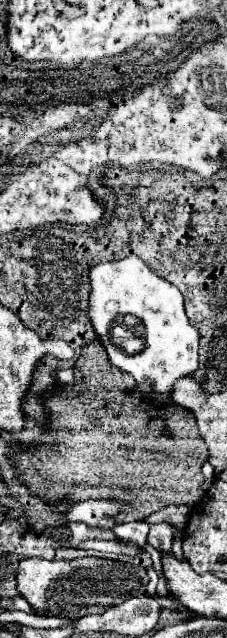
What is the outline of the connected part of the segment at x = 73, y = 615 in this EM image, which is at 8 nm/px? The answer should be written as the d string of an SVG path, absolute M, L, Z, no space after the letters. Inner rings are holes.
M24 558L18 562L16 588L38 616L62 616L76 620L84 614L102 614L114 604L136 594L146 594L146 570L126 562L104 558L78 558L48 562L42 558Z

